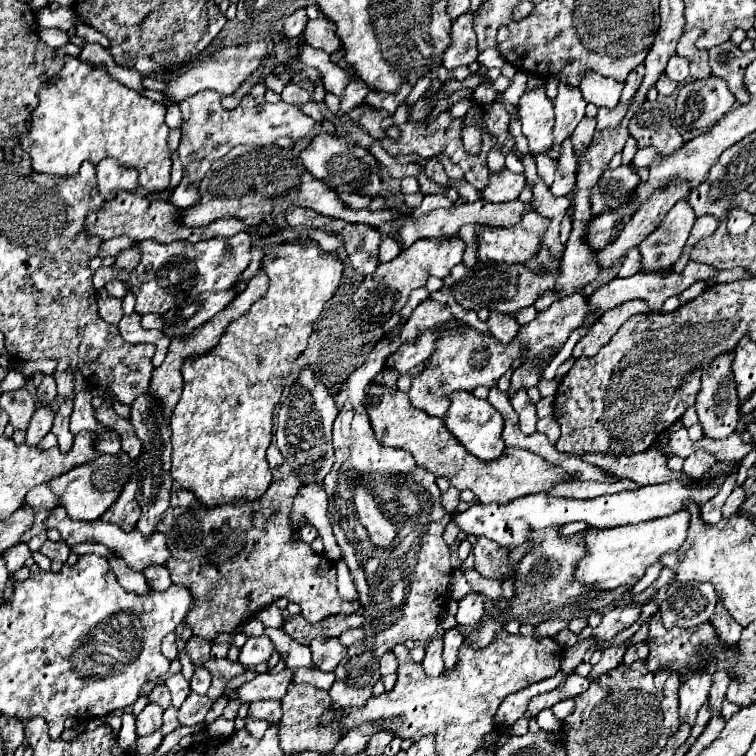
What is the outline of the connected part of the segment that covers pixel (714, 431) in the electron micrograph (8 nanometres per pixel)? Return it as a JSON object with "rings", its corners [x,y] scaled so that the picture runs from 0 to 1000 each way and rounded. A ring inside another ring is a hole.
{"rings":[[[971,463],[968,466],[958,466],[958,471],[950,471],[937,492],[931,492],[931,503],[929,503],[929,513],[921,524],[921,545],[923,545],[923,553],[926,553],[926,561],[931,566],[931,574],[937,579],[960,579],[966,577],[974,566],[976,566],[976,558],[979,558],[979,548],[976,548],[976,524],[974,524],[974,505],[968,503],[968,476],[971,476]]]}

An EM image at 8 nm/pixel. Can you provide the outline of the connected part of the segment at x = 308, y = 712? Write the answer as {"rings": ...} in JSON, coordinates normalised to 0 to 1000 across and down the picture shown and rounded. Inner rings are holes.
{"rings":[[[386,905],[381,910],[381,918],[373,923],[373,952],[370,952],[370,989],[376,997],[402,995],[402,992],[418,992],[418,995],[437,995],[442,992],[444,981],[452,976],[447,958],[423,960],[423,947],[439,937],[437,921],[431,913],[421,913],[410,905]]]}

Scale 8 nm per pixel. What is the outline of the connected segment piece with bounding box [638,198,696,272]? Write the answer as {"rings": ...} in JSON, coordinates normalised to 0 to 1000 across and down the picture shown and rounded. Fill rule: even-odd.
{"rings":[[[897,265],[878,288],[878,296],[873,296],[870,304],[844,325],[849,333],[849,360],[868,360],[889,352],[897,344],[918,294],[921,283],[910,265]]]}

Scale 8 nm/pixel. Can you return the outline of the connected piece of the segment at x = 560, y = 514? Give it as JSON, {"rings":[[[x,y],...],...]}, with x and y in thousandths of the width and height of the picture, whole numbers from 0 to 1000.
{"rings":[[[947,630],[939,640],[915,640],[905,643],[899,635],[889,635],[881,640],[868,643],[852,643],[844,648],[825,648],[807,656],[791,656],[783,661],[757,661],[757,659],[741,659],[728,653],[704,653],[685,661],[677,661],[672,667],[627,667],[616,677],[601,683],[601,690],[606,698],[616,706],[627,709],[643,709],[653,717],[659,717],[667,725],[683,725],[690,717],[698,714],[701,701],[717,701],[728,696],[746,696],[754,690],[775,690],[786,698],[810,698],[810,696],[828,696],[828,693],[844,693],[876,683],[886,683],[905,672],[907,661],[918,661],[923,669],[937,664],[947,656],[952,648],[952,640],[958,638],[958,630]]]}

